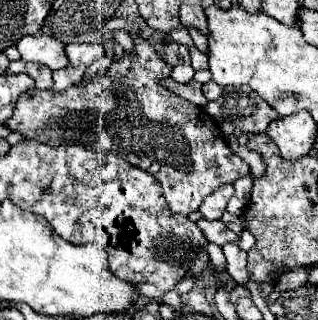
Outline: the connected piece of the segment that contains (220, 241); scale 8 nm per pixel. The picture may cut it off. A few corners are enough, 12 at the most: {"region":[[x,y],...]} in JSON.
{"region":[[198,220],[200,230],[210,242],[224,246],[236,242],[234,234],[222,220]]}

